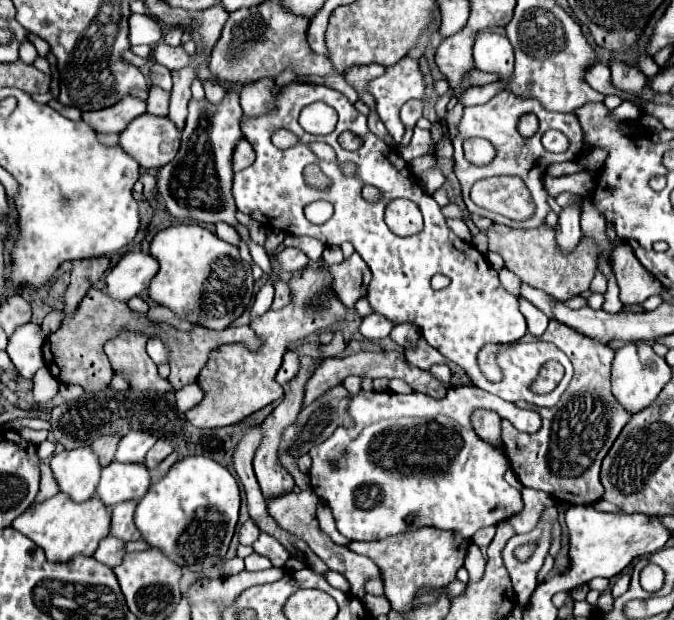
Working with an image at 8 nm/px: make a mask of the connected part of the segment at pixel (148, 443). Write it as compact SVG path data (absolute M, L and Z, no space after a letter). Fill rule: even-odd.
M131 430L119 442L115 460L119 462L143 462L149 448L157 442L157 436L145 430Z

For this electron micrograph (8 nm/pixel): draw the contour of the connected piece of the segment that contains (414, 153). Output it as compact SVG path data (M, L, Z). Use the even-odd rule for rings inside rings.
M415 128L413 130L413 140L409 146L405 148L399 148L401 157L410 162L412 159L429 154L432 151L433 140L431 140L431 132L429 130L421 130L421 128Z

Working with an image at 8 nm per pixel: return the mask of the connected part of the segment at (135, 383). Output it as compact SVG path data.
M123 328L123 332L105 342L105 354L109 356L113 370L123 372L131 388L157 392L173 390L165 378L159 378L157 366L145 352L145 344L147 334Z

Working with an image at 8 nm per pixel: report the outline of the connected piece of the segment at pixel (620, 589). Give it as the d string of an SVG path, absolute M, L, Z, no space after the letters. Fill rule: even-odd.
M621 572L621 574L617 576L617 580L615 580L615 584L613 584L611 594L617 598L617 596L621 596L627 588L629 588L629 572Z

